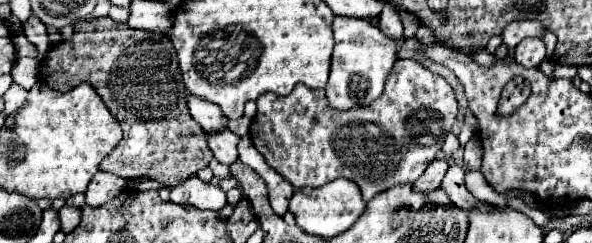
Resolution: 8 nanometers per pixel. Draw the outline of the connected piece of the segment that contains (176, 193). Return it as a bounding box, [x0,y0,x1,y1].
[171,176,227,210]

